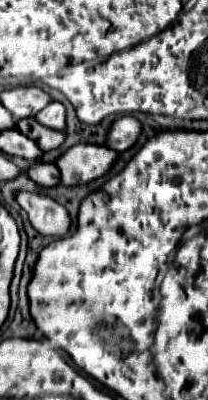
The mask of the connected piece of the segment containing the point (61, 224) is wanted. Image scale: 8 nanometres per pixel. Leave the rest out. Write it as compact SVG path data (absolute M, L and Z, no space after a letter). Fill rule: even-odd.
M18 192L16 202L26 210L30 224L44 236L64 236L70 228L68 210L40 192Z

